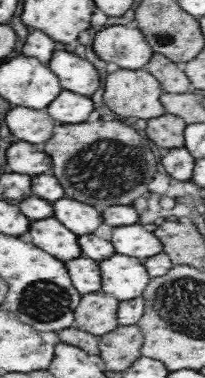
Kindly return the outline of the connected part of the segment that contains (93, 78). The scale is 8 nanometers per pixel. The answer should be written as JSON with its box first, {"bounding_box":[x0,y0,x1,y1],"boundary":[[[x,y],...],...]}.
{"bounding_box":[47,50,101,97],"boundary":[[[53,50],[47,65],[59,76],[64,90],[91,97],[101,88],[98,70],[86,58],[66,50]]]}

